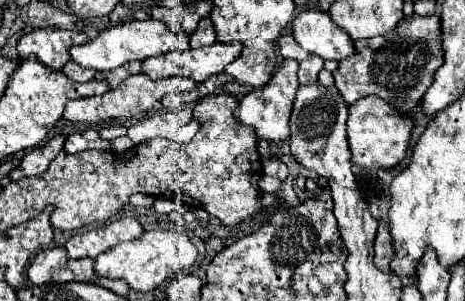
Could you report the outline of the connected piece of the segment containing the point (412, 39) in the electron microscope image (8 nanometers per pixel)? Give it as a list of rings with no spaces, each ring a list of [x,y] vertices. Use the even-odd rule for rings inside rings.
[[[410,16],[404,18],[392,38],[356,40],[356,56],[344,58],[334,72],[336,88],[348,104],[374,94],[394,106],[400,114],[418,106],[424,92],[434,80],[434,72],[442,64],[442,30],[438,16]]]

